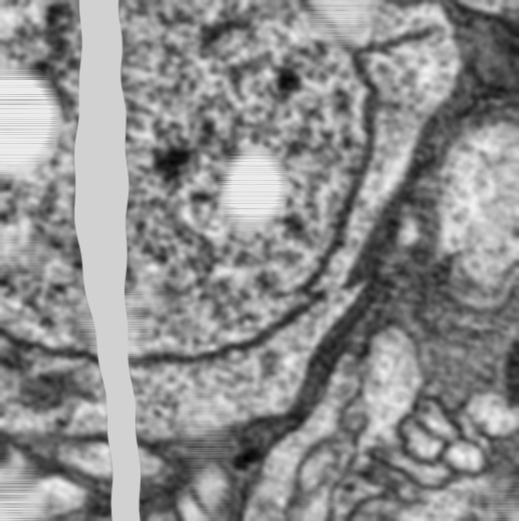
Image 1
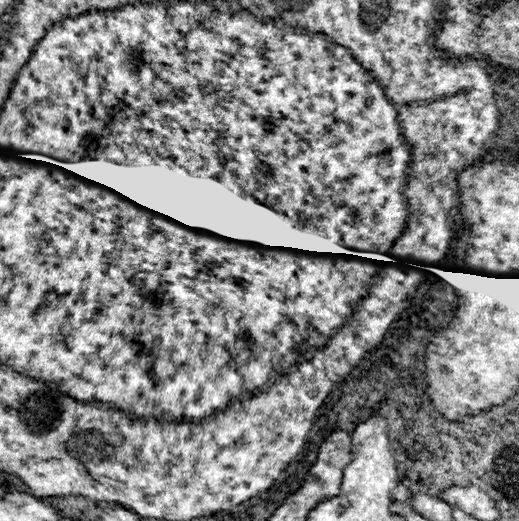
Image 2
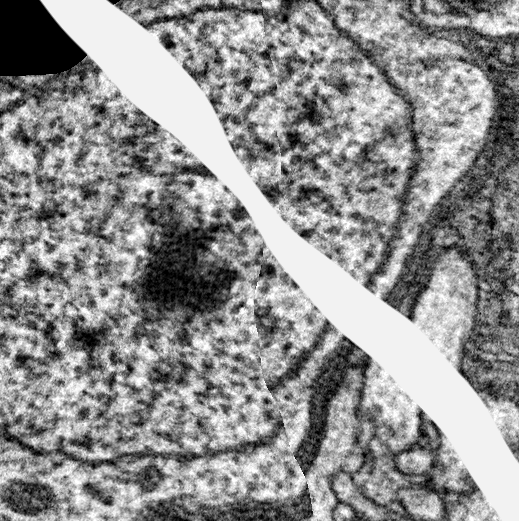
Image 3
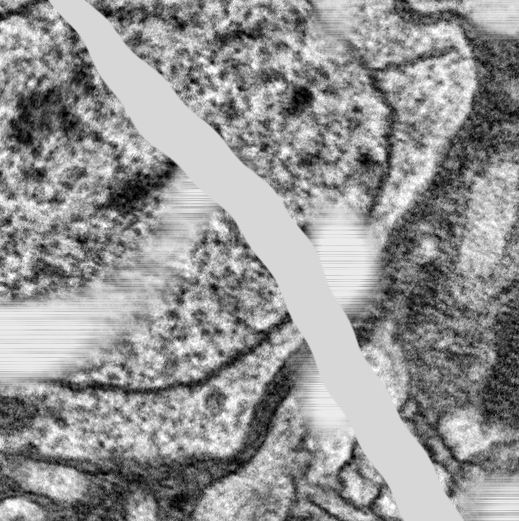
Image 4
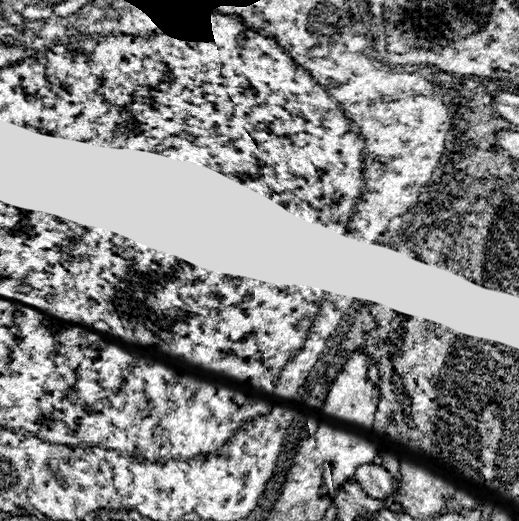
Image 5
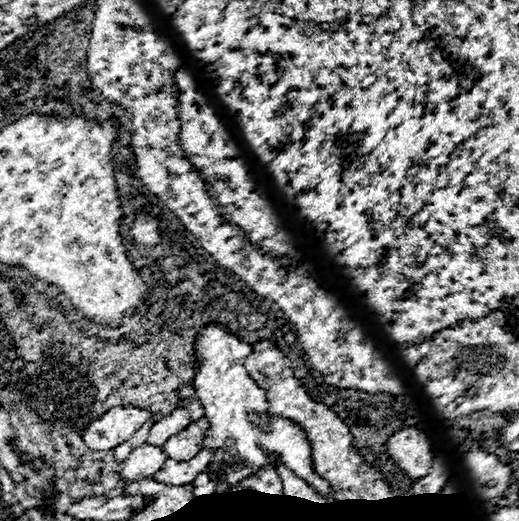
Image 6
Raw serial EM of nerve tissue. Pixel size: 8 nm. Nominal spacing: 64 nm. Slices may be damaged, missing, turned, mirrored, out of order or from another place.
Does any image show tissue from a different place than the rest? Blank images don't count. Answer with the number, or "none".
none

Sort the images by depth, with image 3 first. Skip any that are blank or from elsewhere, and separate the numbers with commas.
3, 5, 4, 1, 6, 2

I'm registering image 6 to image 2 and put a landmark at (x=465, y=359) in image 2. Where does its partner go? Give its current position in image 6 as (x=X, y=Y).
(x=122, y=289)

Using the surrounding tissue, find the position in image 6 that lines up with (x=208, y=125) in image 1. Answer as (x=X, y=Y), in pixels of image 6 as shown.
(x=312, y=108)

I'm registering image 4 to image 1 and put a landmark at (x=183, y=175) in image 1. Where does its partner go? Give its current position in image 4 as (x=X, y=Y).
(x=141, y=210)

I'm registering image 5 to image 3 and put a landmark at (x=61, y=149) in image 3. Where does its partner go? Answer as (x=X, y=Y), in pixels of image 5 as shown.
(x=62, y=106)

